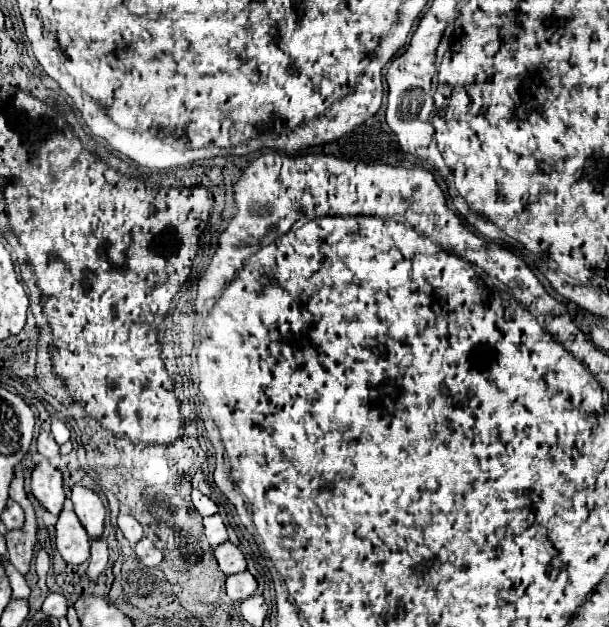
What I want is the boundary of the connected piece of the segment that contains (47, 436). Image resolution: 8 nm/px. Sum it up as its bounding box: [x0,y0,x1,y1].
[36,430,58,458]

